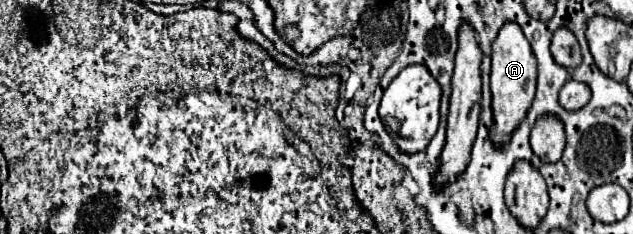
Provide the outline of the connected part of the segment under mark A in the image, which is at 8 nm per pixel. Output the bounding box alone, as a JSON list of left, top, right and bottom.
[491,21,537,145]

